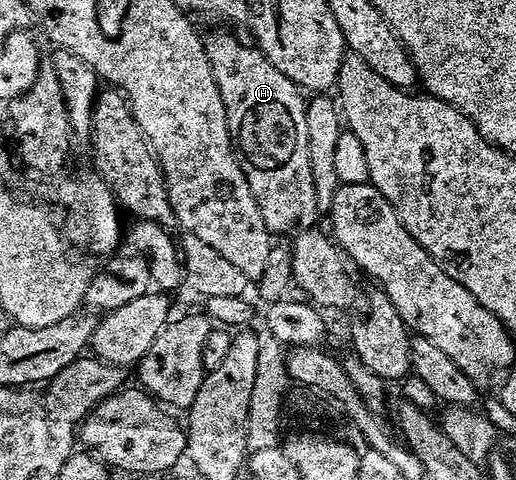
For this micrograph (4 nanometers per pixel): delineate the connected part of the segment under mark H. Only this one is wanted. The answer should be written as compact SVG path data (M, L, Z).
M218 27L222 29L214 29L210 34L205 34L204 44L206 46L206 54L208 55L208 63L212 67L212 75L216 79L216 87L220 87L220 99L224 103L224 111L226 112L226 122L228 123L228 131L230 132L231 142L239 156L238 162L244 171L244 175L248 179L248 187L252 191L252 195L256 199L256 203L260 207L260 215L264 215L264 223L270 229L271 234L286 233L293 225L298 225L301 221L306 221L314 213L314 205L316 206L316 194L314 192L314 176L312 175L312 163L310 162L310 152L308 151L308 119L306 118L306 101L298 86L292 83L292 79L288 79L288 75L284 75L280 71L276 71L276 67L272 67L272 63L262 54L262 50L253 44L245 45L240 38L234 33L229 33L229 28Z

